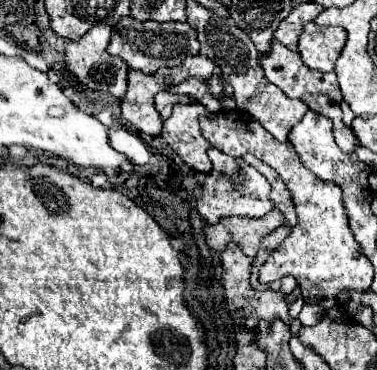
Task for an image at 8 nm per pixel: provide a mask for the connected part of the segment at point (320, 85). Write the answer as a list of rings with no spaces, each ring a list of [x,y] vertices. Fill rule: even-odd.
[[[273,42],[271,46],[271,52],[269,56],[265,58],[259,58],[263,70],[265,70],[265,78],[279,86],[279,90],[285,92],[287,98],[297,98],[297,100],[303,100],[309,110],[317,112],[317,114],[323,114],[323,116],[329,116],[333,120],[333,134],[335,134],[335,142],[337,146],[343,150],[343,152],[353,152],[357,148],[357,136],[353,134],[351,128],[347,128],[343,122],[341,122],[341,90],[337,86],[337,76],[333,72],[329,74],[323,74],[323,72],[317,72],[317,70],[309,70],[303,62],[301,62],[301,56],[299,52],[291,52],[287,50],[285,46],[281,46],[279,42]]]

